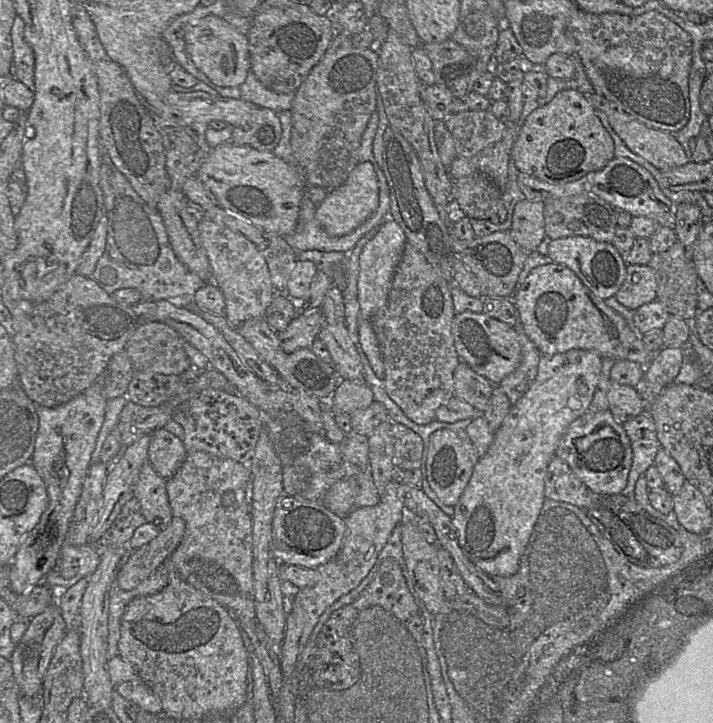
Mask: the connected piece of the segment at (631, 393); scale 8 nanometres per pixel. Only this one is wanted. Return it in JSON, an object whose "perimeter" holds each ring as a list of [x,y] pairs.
{"perimeter":[[[610,381],[607,398],[608,409],[621,424],[644,411],[644,402],[635,387]]]}

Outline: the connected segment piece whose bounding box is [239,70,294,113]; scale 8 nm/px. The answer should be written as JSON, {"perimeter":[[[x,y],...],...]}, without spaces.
{"perimeter":[[[250,70],[243,84],[239,86],[241,99],[257,107],[279,112],[289,112],[294,94],[279,94],[266,88]]]}

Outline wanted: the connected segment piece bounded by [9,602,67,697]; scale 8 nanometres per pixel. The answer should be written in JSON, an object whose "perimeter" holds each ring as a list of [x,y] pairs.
{"perimeter":[[[57,602],[52,603],[41,614],[27,621],[27,628],[20,641],[15,645],[9,659],[20,696],[41,695],[42,682],[53,652],[66,632],[66,623]]]}

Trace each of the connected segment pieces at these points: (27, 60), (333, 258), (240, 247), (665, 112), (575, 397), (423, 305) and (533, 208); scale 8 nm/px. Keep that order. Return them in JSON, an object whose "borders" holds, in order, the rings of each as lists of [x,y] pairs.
{"borders":[[[[16,16],[11,30],[13,45],[13,60],[11,76],[25,84],[34,91],[34,64],[35,56],[33,49],[24,38],[24,21]]],[[[317,250],[298,252],[298,260],[310,261],[333,279],[334,285],[341,291],[347,288],[346,259],[347,253],[343,252],[322,252]]],[[[200,218],[198,230],[210,263],[212,281],[223,293],[224,315],[235,328],[248,319],[265,317],[276,296],[267,262],[255,244],[220,223]]],[[[579,8],[568,21],[567,31],[577,43],[576,72],[574,77],[568,80],[571,81],[570,89],[576,89],[582,94],[602,96],[612,102],[620,113],[626,113],[652,129],[676,133],[686,126],[690,118],[689,75],[692,65],[692,38],[676,23],[657,11],[648,11],[637,16],[629,16],[619,13],[591,14]]],[[[571,349],[563,353],[542,355],[535,380],[511,406],[495,432],[489,449],[480,456],[461,498],[453,506],[451,517],[462,551],[483,572],[508,577],[518,571],[546,498],[544,489],[548,465],[555,457],[559,441],[570,424],[591,408],[601,371],[602,357],[589,350]]],[[[406,241],[387,304],[375,312],[372,327],[383,358],[386,392],[416,424],[431,423],[436,410],[454,396],[454,371],[460,362],[452,334],[455,316],[451,284]]],[[[522,200],[514,208],[509,233],[526,252],[535,251],[545,239],[544,202]]]]}

